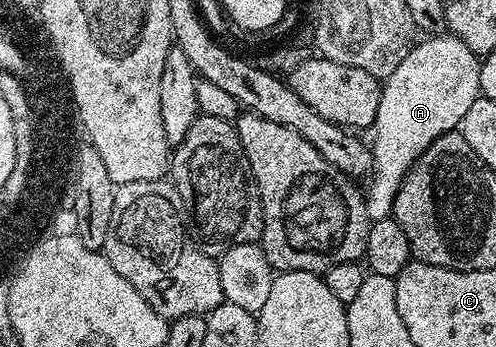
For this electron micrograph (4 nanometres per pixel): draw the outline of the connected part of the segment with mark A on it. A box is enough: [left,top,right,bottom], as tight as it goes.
[364,32,480,222]

